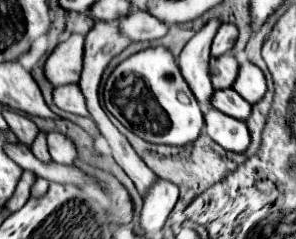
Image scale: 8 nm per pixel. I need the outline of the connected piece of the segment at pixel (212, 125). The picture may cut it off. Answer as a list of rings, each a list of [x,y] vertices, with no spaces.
[[[212,109],[204,115],[206,119],[206,133],[212,141],[222,145],[226,151],[232,153],[244,153],[250,145],[250,133],[244,121],[234,121],[232,117],[226,117],[224,113],[218,113]]]

